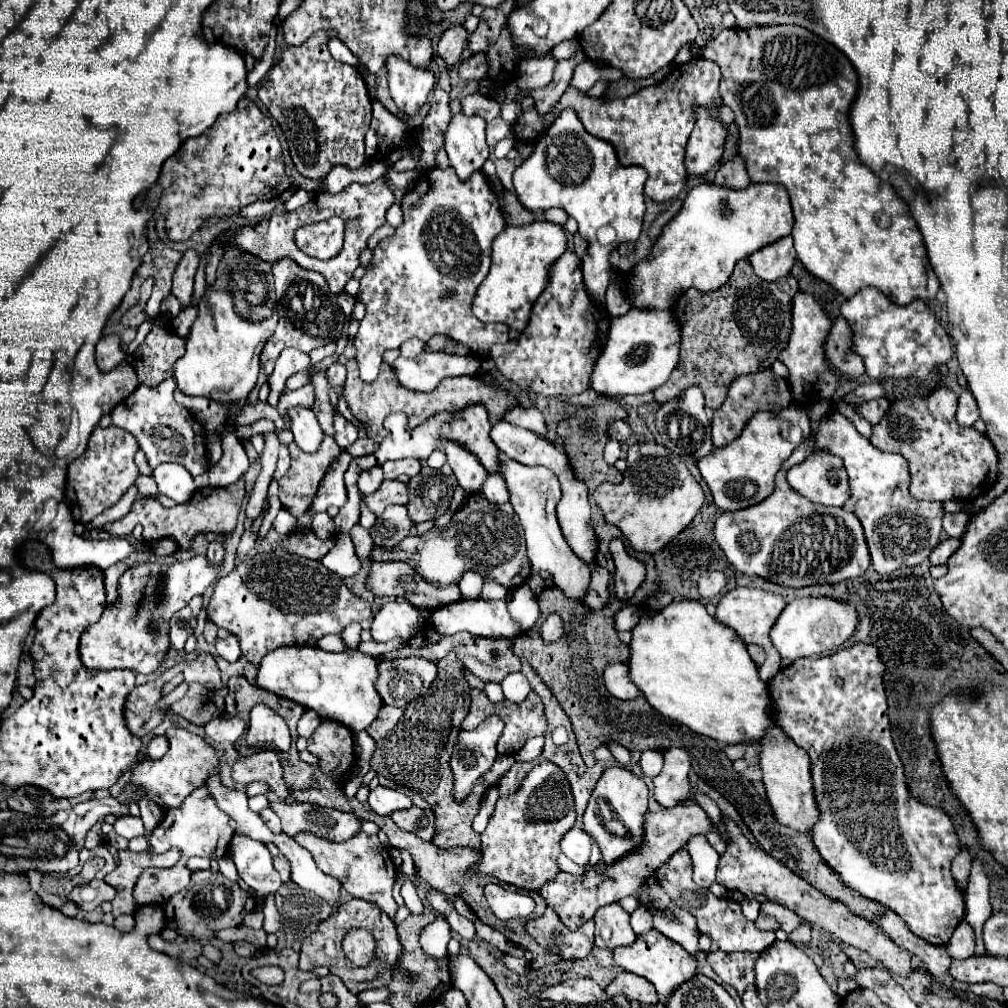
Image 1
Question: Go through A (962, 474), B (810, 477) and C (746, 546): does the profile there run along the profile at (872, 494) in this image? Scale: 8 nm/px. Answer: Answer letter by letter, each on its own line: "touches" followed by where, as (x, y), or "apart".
A: touches (908, 469)
B: touches (845, 470)
C: touches (863, 532)

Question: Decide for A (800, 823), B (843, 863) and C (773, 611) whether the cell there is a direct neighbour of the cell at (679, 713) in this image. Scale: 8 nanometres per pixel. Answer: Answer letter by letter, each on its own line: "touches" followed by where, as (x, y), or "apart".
A: touches (766, 733)
B: touches (772, 703)
C: touches (731, 628)

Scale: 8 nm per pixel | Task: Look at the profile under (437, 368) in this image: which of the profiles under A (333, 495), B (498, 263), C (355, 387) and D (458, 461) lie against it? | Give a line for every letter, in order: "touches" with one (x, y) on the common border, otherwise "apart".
A: apart
B: apart
C: touches (422, 390)
D: apart

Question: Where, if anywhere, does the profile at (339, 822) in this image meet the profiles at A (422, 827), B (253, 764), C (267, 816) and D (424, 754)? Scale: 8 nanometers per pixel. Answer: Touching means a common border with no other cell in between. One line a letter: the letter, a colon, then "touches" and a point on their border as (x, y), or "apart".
A: apart
B: touches (282, 799)
C: touches (278, 817)
D: apart

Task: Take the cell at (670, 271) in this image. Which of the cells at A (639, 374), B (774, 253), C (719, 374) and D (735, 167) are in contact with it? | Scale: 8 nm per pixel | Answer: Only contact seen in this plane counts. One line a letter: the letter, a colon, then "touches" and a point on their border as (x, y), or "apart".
A: touches (650, 308)
B: touches (769, 244)
C: touches (712, 290)
D: touches (731, 187)

